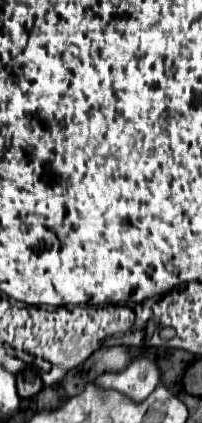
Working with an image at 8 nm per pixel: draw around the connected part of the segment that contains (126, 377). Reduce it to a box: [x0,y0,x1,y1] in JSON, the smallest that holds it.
[97,358,161,400]

